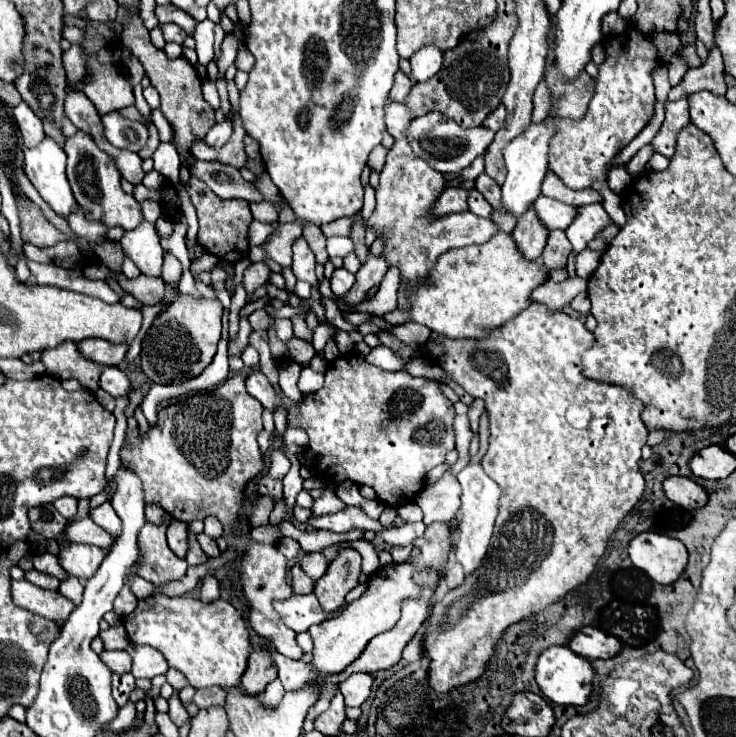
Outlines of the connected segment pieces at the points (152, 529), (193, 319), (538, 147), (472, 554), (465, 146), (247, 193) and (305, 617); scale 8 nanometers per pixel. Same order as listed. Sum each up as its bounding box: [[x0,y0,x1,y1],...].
[[138,518,188,586],[140,294,222,384],[492,120,554,232],[454,464,500,576],[406,114,494,172],[190,160,262,202],[274,594,328,632]]

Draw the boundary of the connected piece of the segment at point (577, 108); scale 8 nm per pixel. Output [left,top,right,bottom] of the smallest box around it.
[546,60,594,120]

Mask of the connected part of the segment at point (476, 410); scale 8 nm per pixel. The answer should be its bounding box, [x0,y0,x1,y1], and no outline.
[467,400,485,434]

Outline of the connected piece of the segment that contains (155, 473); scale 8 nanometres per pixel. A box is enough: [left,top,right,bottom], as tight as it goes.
[120,374,264,534]

